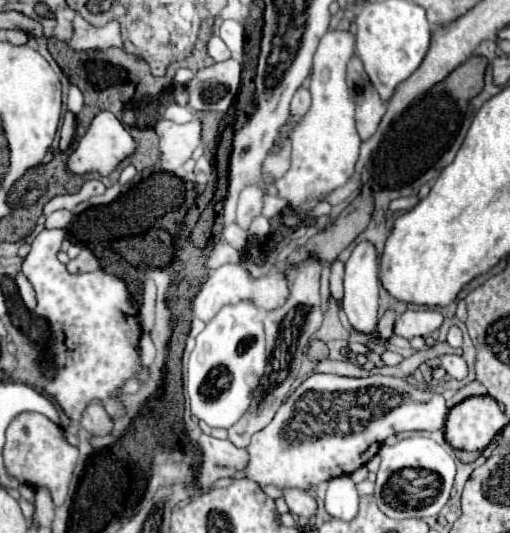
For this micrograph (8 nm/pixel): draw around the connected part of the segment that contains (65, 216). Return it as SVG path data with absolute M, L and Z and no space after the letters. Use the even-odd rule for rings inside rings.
M54 211L52 215L48 215L46 217L46 227L48 229L66 229L68 227L68 223L72 221L72 211Z

